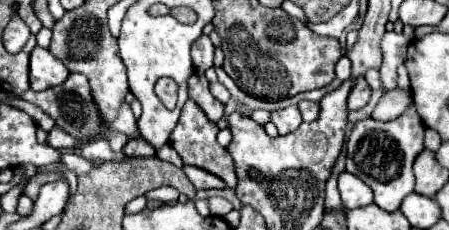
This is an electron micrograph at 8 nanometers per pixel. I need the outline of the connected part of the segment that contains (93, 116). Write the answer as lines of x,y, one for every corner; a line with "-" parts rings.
71,73
65,83
57,85
57,87
49,87
49,89
45,89
45,91
35,92
28,89
23,93
23,97
25,97
27,101
35,103
37,107
41,107
47,115
53,117
53,121
55,121
59,127
63,127
65,131
73,133
75,137
85,137
85,139
87,139
87,137
91,137
93,133
103,133
103,137
107,137
107,139
111,141
111,149
113,149
115,153
119,153
119,151
123,149
123,145
129,141
127,135
123,135
123,133
113,133
113,131
101,127
99,115
95,113
95,103
93,103
93,99
91,99
89,83
87,83
87,79
85,79
83,75
79,75
79,73

